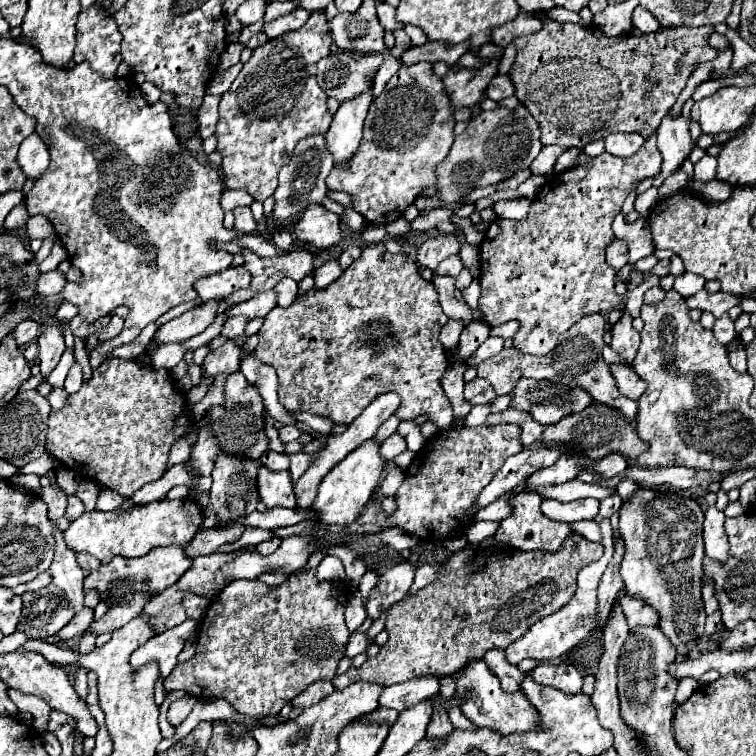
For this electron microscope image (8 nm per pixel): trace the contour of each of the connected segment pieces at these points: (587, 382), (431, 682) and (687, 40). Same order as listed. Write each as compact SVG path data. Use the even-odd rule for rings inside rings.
M592 314L592 316L584 316L580 322L576 322L568 332L564 332L564 338L560 338L556 350L552 350L552 354L546 356L530 356L524 354L520 350L512 348L502 348L500 354L480 362L476 366L478 376L486 378L492 386L496 396L504 396L512 390L512 386L516 386L516 382L520 378L536 378L536 380L550 380L550 382L560 382L566 386L578 386L582 390L586 390L594 402L602 402L606 406L616 408L624 420L628 424L634 422L636 418L636 402L632 402L630 398L624 398L618 394L616 390L616 382L608 370L608 364L602 360L602 336L606 330L606 318L602 314Z
M420 676L420 678L412 678L410 682L388 686L380 696L380 704L392 706L394 710L400 710L400 712L408 710L410 706L438 694L442 678L446 676Z
M550 16L542 18L542 28L528 36L516 36L516 62L510 78L516 88L516 98L530 110L540 124L542 144L558 146L586 146L588 142L604 140L614 132L638 132L648 138L660 120L668 114L684 88L692 70L716 56L708 46L712 26L700 28L662 28L662 34L620 34L606 36L596 26L580 26L572 22L556 22Z

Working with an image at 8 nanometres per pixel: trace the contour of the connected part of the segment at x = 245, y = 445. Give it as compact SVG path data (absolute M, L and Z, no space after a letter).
M236 372L230 374L224 382L224 404L222 406L210 406L204 412L204 420L210 422L210 432L218 444L218 450L222 454L248 458L248 460L260 460L264 452L268 452L268 436L264 432L264 404L260 402L256 390L248 386L246 378Z

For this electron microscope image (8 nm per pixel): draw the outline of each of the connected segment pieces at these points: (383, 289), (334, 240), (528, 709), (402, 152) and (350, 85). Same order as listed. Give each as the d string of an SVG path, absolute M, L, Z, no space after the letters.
M374 244L374 246L368 246L362 250L360 258L338 278L334 280L328 288L312 288L308 290L306 294L298 294L296 300L282 308L282 306L276 306L272 308L266 316L264 316L264 324L262 328L258 330L258 346L252 354L254 360L258 362L264 362L264 364L270 364L276 374L278 374L278 382L280 382L280 388L278 388L278 398L282 402L282 406L290 412L310 412L310 414L318 414L318 416L326 416L330 418L334 424L350 424L376 396L380 394L386 394L386 392L396 392L402 400L402 404L396 408L394 416L398 416L400 420L414 420L416 416L426 416L430 422L436 424L438 432L444 432L448 430L448 426L452 424L452 408L448 406L448 400L444 398L444 392L442 392L442 386L440 386L440 378L442 374L446 372L446 368L450 366L450 360L448 360L448 354L444 356L444 348L442 344L438 342L438 334L440 330L444 328L444 324L448 322L448 318L444 318L444 312L442 312L442 306L438 302L438 292L434 288L432 282L426 282L416 264L406 256L406 254L390 254L384 244Z
M322 204L308 206L296 224L296 238L318 250L332 250L342 240L340 218L328 212Z
M482 660L468 662L468 666L464 666L464 670L460 670L456 674L456 688L460 690L460 694L464 694L464 690L472 690L472 698L460 710L468 720L472 720L480 728L490 728L490 730L496 730L496 732L508 734L508 736L514 732L520 734L520 732L530 732L530 730L542 728L540 714L528 702L528 698L522 692L516 692L516 694L504 692L500 688L498 678L494 678L494 674L490 674L488 666Z
M418 62L414 66L402 66L386 84L384 92L370 106L364 120L364 138L350 160L350 170L332 170L326 184L332 190L342 190L352 194L354 210L360 212L368 224L384 226L394 222L404 214L404 210L414 202L418 192L434 182L434 166L448 156L454 142L454 116L448 110L448 96L444 94L442 80L432 72L430 62Z
M334 50L318 62L318 84L328 98L336 98L338 102L354 100L370 90L372 78L382 66L382 60L382 54L346 54L344 50Z

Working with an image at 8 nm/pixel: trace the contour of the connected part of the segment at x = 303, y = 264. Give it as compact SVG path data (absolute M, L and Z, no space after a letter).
M244 248L240 254L244 256L244 268L248 268L248 272L252 274L252 282L246 290L238 290L224 298L224 304L244 302L260 292L266 292L276 286L278 280L284 276L300 282L314 270L314 254L310 250L292 250L272 258L262 258L248 248Z

